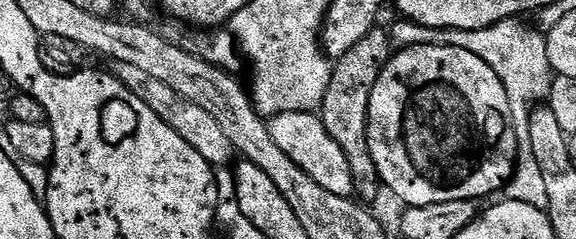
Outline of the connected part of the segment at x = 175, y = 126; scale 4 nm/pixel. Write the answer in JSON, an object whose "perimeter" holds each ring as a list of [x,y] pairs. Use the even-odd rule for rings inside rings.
{"perimeter":[[[110,61],[107,62],[106,67],[110,75],[119,81],[135,100],[154,111],[159,119],[170,126],[173,132],[179,135],[194,152],[211,166],[222,165],[229,159],[230,155],[233,156],[232,144],[226,139],[222,129],[210,119],[206,111],[181,101],[177,93],[170,90],[170,87],[165,87],[159,81],[150,79],[142,71],[136,70],[135,66],[131,66],[130,63]]]}

